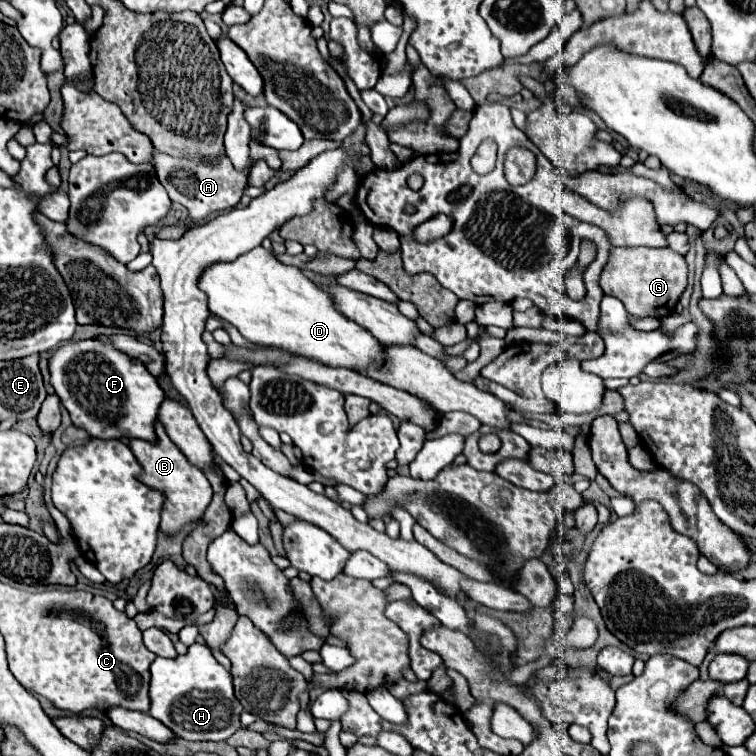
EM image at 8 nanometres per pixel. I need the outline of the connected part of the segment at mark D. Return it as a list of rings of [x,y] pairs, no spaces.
[[[255,247],[255,249],[239,255],[235,261],[229,261],[229,263],[213,263],[199,277],[199,289],[209,299],[209,311],[215,317],[237,327],[237,331],[245,339],[249,339],[251,343],[273,345],[273,347],[279,347],[285,351],[301,353],[303,357],[321,361],[329,367],[367,369],[367,367],[371,367],[383,359],[383,349],[381,349],[379,341],[369,331],[365,331],[357,323],[343,317],[335,309],[333,299],[323,289],[319,289],[313,281],[309,281],[301,273],[301,269],[279,263],[273,257],[273,253],[265,251],[263,247]]]

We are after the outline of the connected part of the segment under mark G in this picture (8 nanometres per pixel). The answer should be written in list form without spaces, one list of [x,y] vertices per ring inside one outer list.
[[[611,247],[599,283],[603,293],[617,297],[633,317],[669,317],[675,313],[675,305],[687,287],[687,273],[685,257],[675,255],[669,247]]]

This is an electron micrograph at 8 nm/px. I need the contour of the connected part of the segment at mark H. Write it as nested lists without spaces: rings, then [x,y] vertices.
[[[193,643],[189,653],[177,659],[157,657],[153,661],[149,699],[149,715],[185,741],[225,741],[241,727],[239,715],[243,705],[233,695],[231,675],[217,663],[211,651],[199,643]]]

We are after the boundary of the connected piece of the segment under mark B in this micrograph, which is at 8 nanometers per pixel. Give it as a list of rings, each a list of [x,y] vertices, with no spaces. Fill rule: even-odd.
[[[155,421],[155,433],[157,433],[157,443],[131,439],[129,449],[133,451],[135,459],[143,467],[139,481],[143,481],[147,487],[165,495],[165,503],[163,503],[163,511],[161,511],[161,529],[171,535],[187,525],[199,523],[207,505],[211,503],[213,491],[211,491],[211,485],[209,485],[207,477],[203,475],[203,471],[187,461],[187,457],[179,451],[179,447],[167,437],[167,433],[159,421]]]

